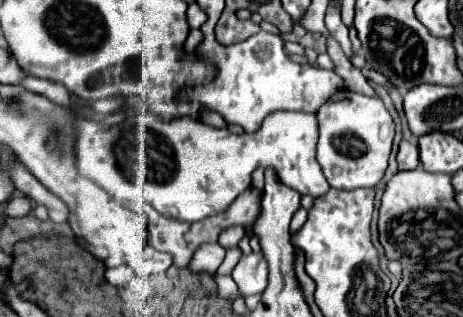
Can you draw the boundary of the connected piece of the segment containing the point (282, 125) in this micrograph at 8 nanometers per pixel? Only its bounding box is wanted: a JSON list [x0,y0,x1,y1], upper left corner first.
[74,111,330,221]

